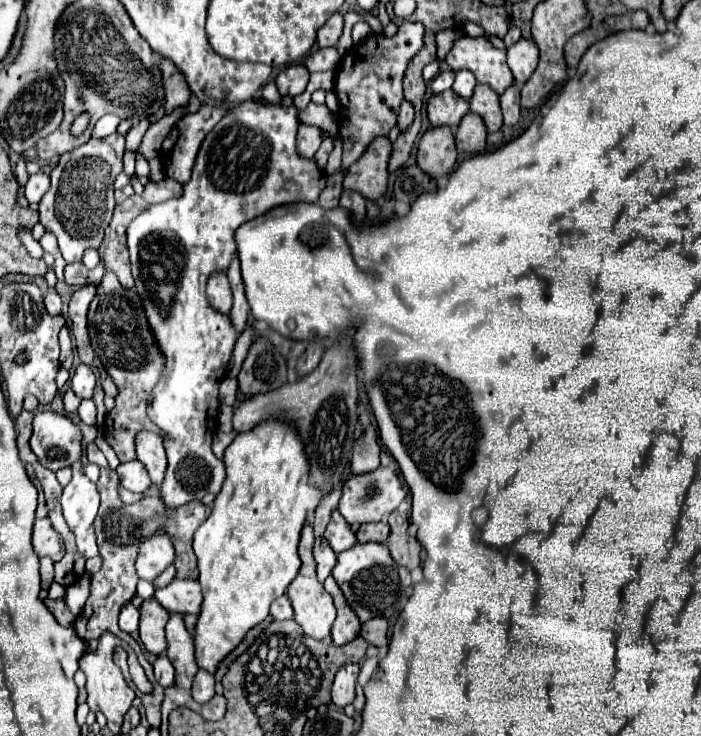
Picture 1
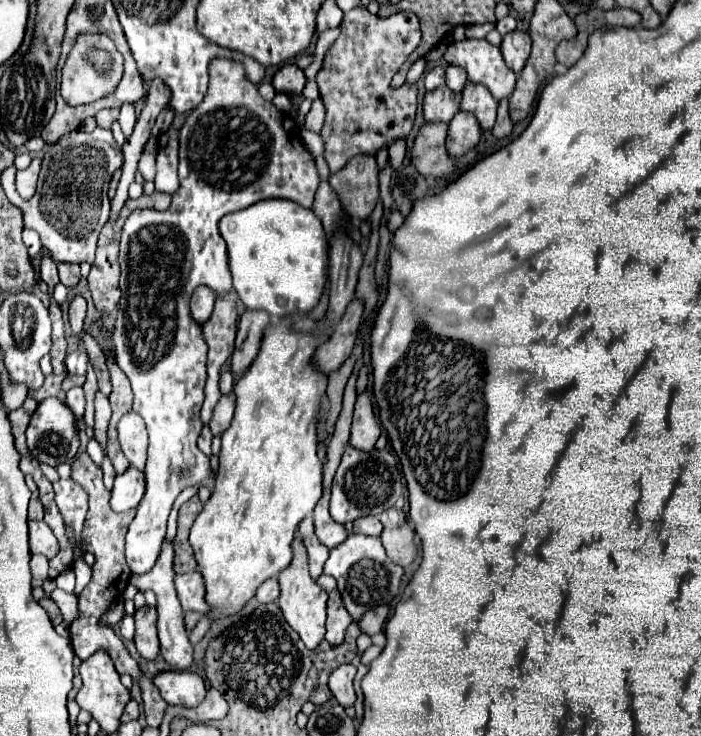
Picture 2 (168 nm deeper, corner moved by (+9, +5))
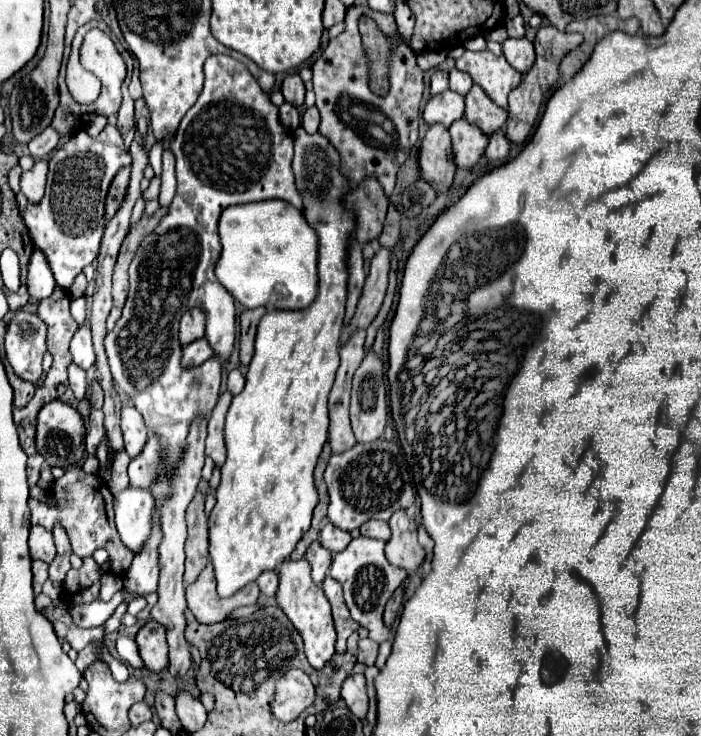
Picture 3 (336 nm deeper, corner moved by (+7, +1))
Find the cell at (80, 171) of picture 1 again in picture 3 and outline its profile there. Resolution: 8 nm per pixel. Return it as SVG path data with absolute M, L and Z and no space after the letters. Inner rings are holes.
M108 125L98 137L90 137L86 131L78 131L74 133L62 147L58 147L52 157L50 157L50 169L48 169L48 183L46 183L46 193L38 203L28 203L22 219L28 227L28 233L34 241L34 245L38 249L44 251L46 261L52 269L52 275L56 279L56 283L64 289L68 289L74 281L74 277L78 273L82 273L82 269L86 265L90 265L98 253L100 253L100 239L104 235L104 203L106 203L106 195L108 195L108 187L112 183L112 179L116 177L116 173L122 167L130 165L130 153L128 147L124 145L120 131L112 125Z

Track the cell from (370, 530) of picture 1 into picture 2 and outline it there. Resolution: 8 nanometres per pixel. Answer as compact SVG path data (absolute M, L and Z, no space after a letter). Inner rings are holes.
M360 517L358 521L354 521L354 533L362 533L362 535L372 535L372 537L380 537L382 533L382 523L378 517Z

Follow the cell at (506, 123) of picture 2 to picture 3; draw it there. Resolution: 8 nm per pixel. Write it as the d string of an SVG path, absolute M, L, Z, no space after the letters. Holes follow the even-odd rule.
M498 129L494 135L490 135L490 143L486 147L486 157L492 161L506 161L510 151L510 141L506 139L504 129Z

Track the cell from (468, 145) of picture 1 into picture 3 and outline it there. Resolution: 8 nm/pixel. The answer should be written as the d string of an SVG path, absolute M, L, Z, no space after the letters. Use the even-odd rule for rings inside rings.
M464 119L452 123L450 135L452 135L456 165L460 169L470 169L472 165L476 165L476 161L482 157L488 145L488 135L484 135L476 125Z

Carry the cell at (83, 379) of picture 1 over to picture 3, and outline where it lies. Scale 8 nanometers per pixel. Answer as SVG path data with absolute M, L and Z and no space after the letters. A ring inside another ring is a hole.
M80 325L80 329L76 331L72 343L70 343L70 353L74 363L88 371L94 365L94 349L92 349L92 337L90 337L90 329Z

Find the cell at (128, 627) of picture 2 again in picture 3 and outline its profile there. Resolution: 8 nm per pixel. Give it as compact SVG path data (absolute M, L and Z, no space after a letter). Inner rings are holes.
M118 637L116 641L116 649L118 649L118 655L124 663L132 665L132 667L142 667L142 659L138 655L138 645L134 639L130 637Z

